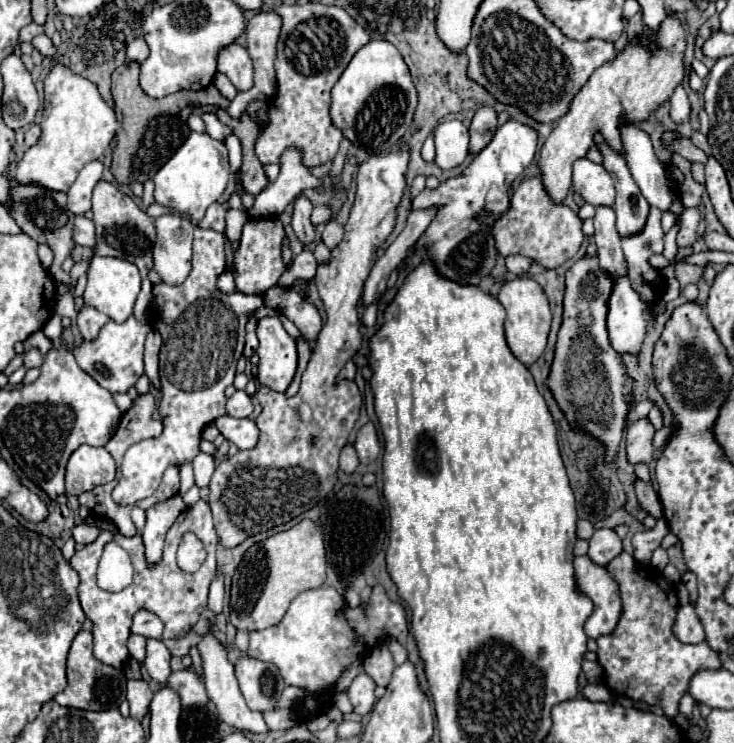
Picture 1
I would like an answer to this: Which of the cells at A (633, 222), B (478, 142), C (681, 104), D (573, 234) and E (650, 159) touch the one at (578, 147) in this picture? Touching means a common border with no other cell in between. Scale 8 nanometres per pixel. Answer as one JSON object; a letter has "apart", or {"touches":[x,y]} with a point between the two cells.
{"A":{"touches":[605,140]},"B":"apart","C":{"touches":[673,91]},"D":{"touches":[547,191]},"E":{"touches":[619,131]}}

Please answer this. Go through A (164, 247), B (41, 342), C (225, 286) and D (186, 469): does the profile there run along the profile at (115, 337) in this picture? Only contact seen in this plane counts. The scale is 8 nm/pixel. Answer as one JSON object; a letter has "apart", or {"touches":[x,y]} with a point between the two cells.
{"A":"apart","B":{"touches":[47,337]},"C":"apart","D":"apart"}

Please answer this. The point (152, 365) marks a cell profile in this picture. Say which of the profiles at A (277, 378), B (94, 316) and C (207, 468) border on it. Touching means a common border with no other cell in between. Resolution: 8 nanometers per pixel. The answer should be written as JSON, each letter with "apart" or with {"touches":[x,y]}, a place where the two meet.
{"A":"apart","B":"apart","C":"apart"}

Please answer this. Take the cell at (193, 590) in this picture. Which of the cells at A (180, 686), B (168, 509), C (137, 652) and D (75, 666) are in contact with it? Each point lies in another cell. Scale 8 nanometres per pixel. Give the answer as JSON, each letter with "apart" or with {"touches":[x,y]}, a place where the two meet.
{"A":"apart","B":{"touches":[163,542]},"C":{"touches":[126,645]},"D":{"touches":[99,659]}}

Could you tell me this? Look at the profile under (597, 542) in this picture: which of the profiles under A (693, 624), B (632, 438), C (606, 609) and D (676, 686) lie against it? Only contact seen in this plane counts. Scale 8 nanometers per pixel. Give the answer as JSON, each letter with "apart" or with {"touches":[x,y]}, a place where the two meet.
{"A":"apart","B":"apart","C":{"touches":[594,562]},"D":{"touches":[613,557]}}

